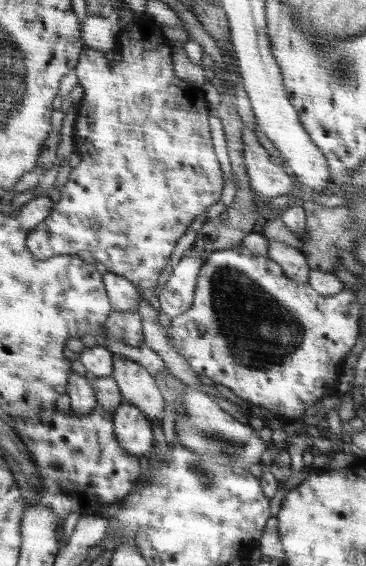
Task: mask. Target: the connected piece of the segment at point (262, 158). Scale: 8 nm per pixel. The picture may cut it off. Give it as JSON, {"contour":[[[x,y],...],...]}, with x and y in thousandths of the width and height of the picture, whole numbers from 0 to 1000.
{"contour":[[[664,228],[667,284],[680,307],[680,327],[691,339],[691,357],[738,357],[740,352],[790,343],[803,332],[801,316],[770,293],[732,283],[735,274],[708,254],[697,233]]]}

